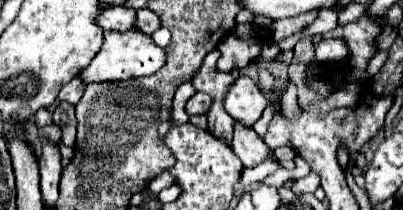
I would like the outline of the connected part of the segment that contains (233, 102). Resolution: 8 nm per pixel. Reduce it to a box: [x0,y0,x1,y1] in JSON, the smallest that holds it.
[224,77,268,127]

